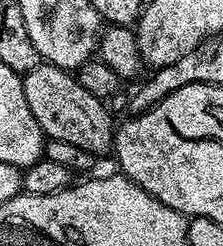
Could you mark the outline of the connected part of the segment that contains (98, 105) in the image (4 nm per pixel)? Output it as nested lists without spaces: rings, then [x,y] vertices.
[[[40,62],[22,76],[22,81],[25,101],[29,101],[29,109],[33,109],[33,117],[37,117],[37,125],[41,125],[47,139],[69,141],[69,145],[77,145],[77,149],[85,149],[96,157],[112,150],[113,122],[107,112],[108,104],[89,93],[70,70]]]

